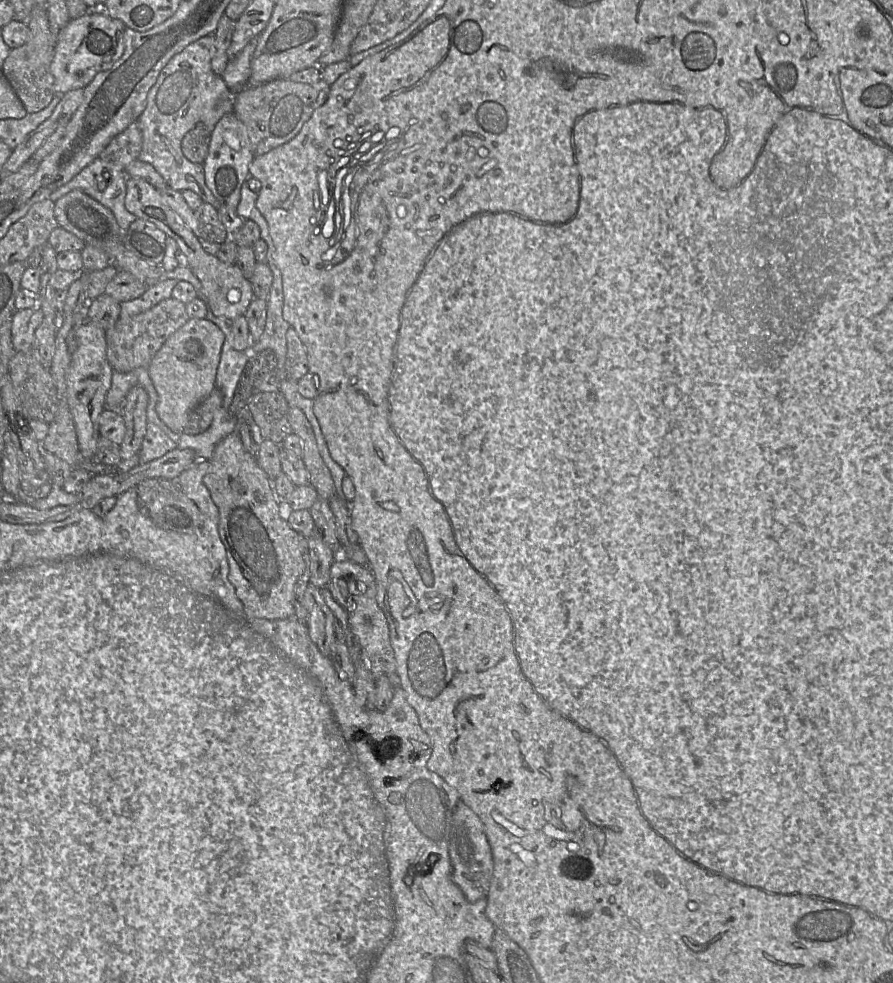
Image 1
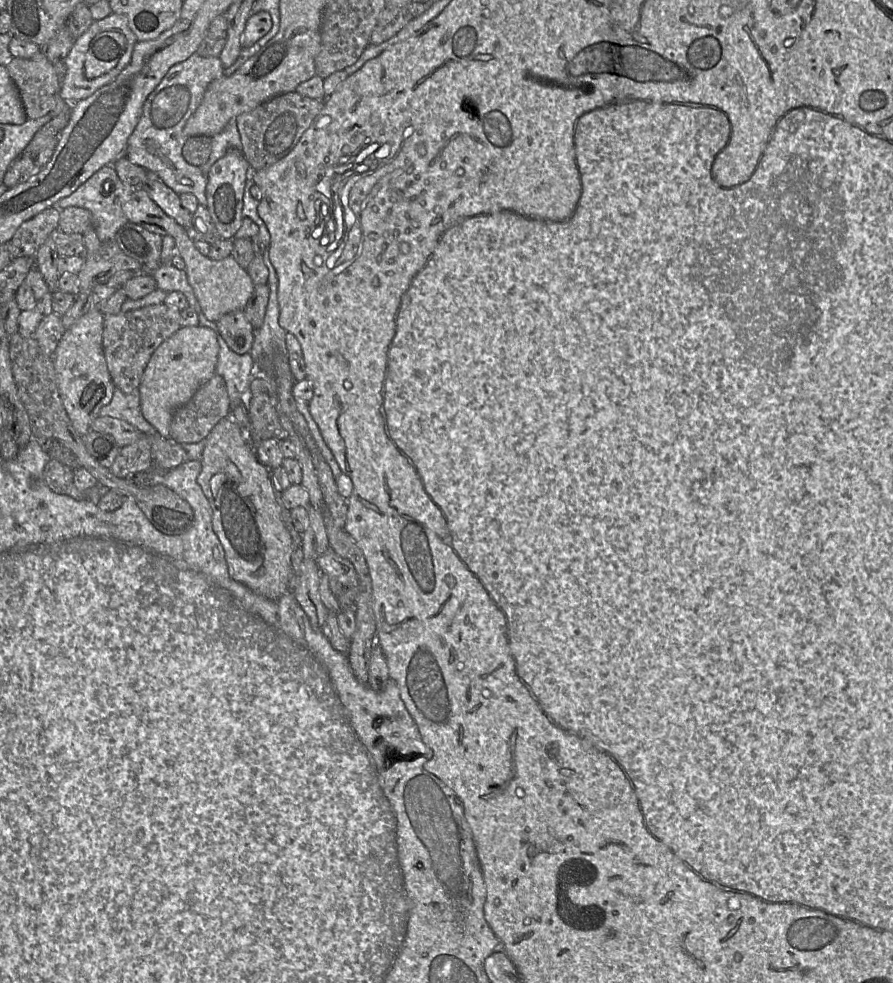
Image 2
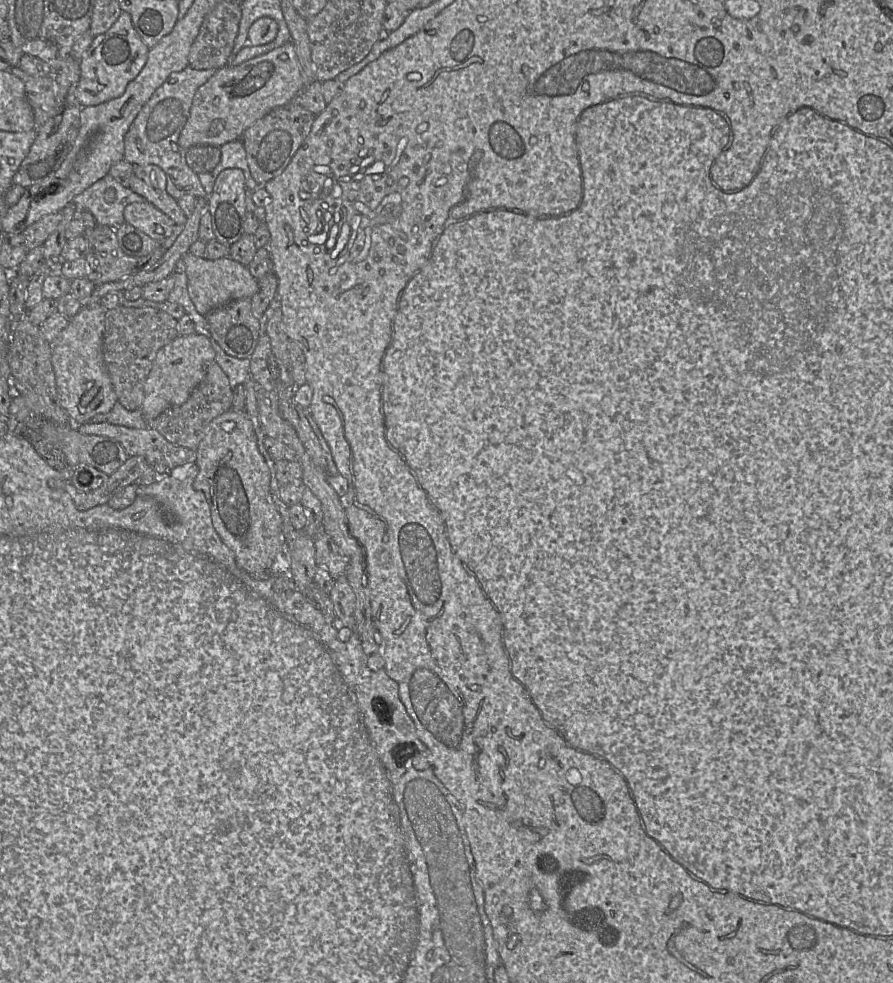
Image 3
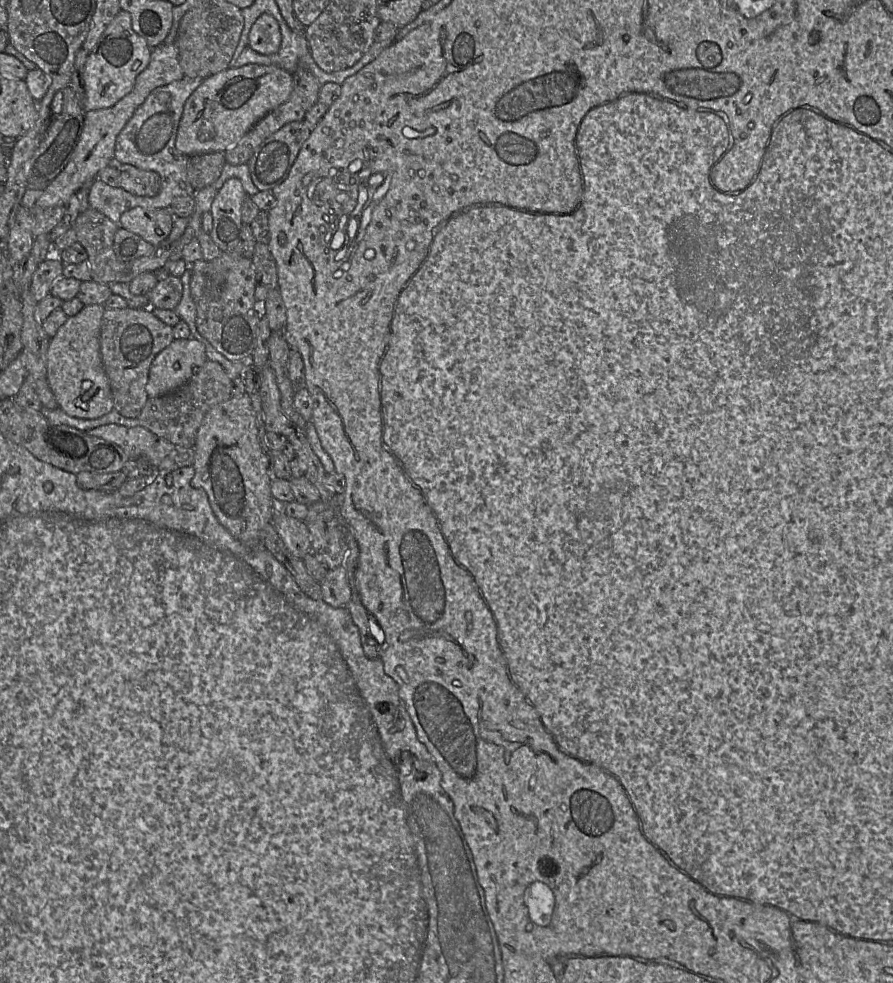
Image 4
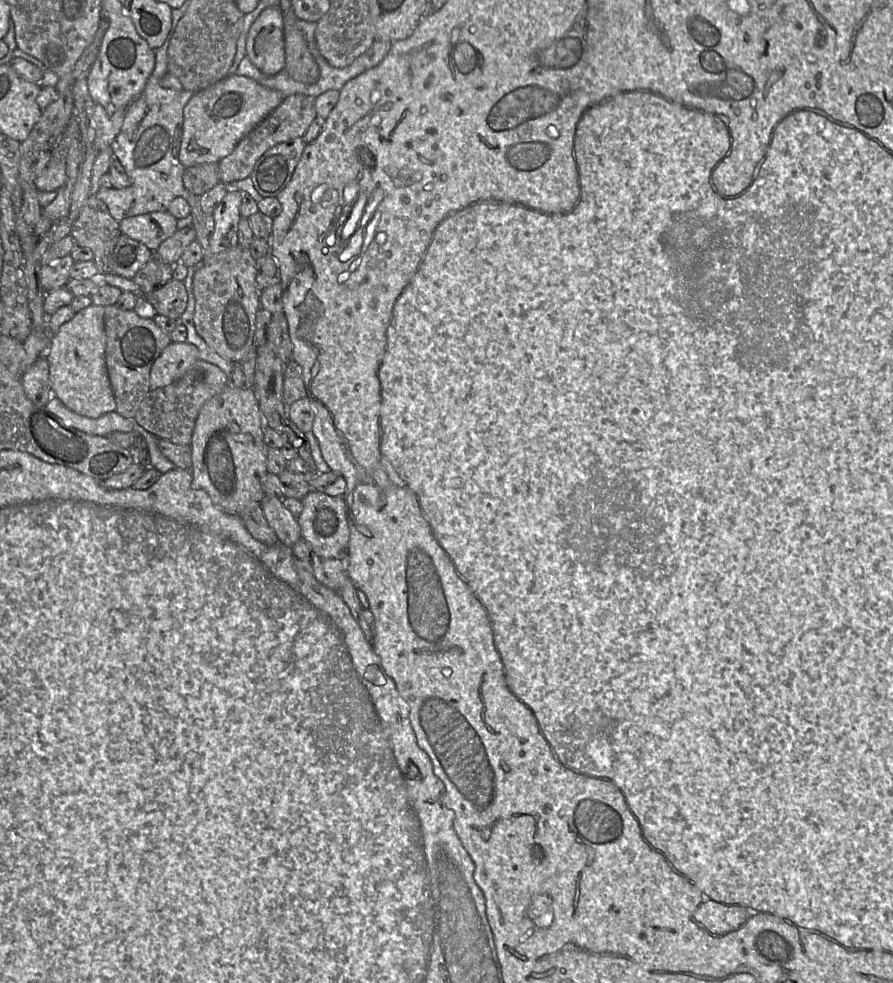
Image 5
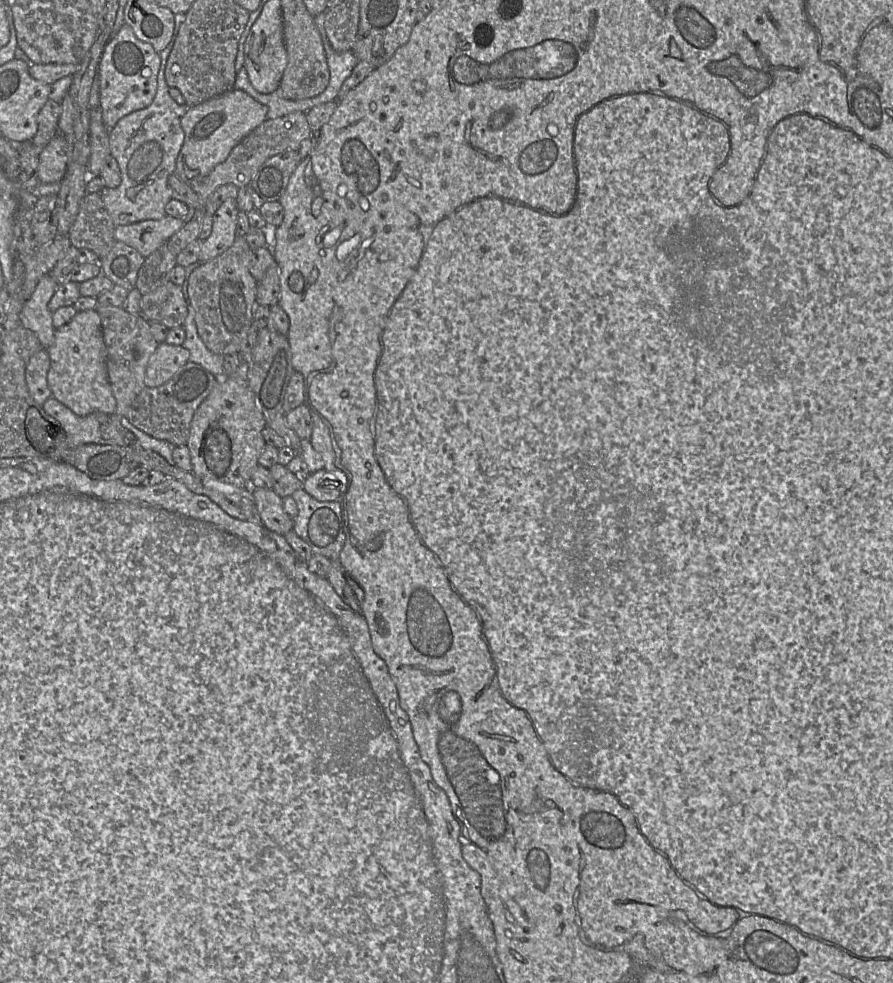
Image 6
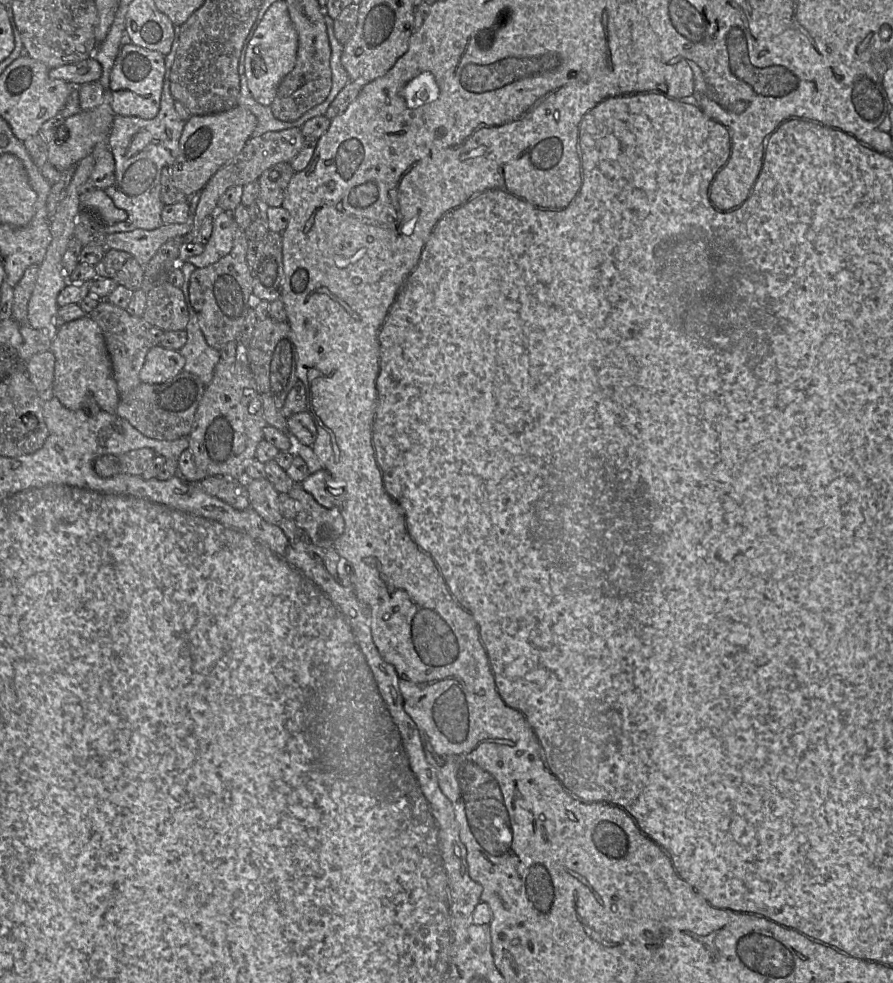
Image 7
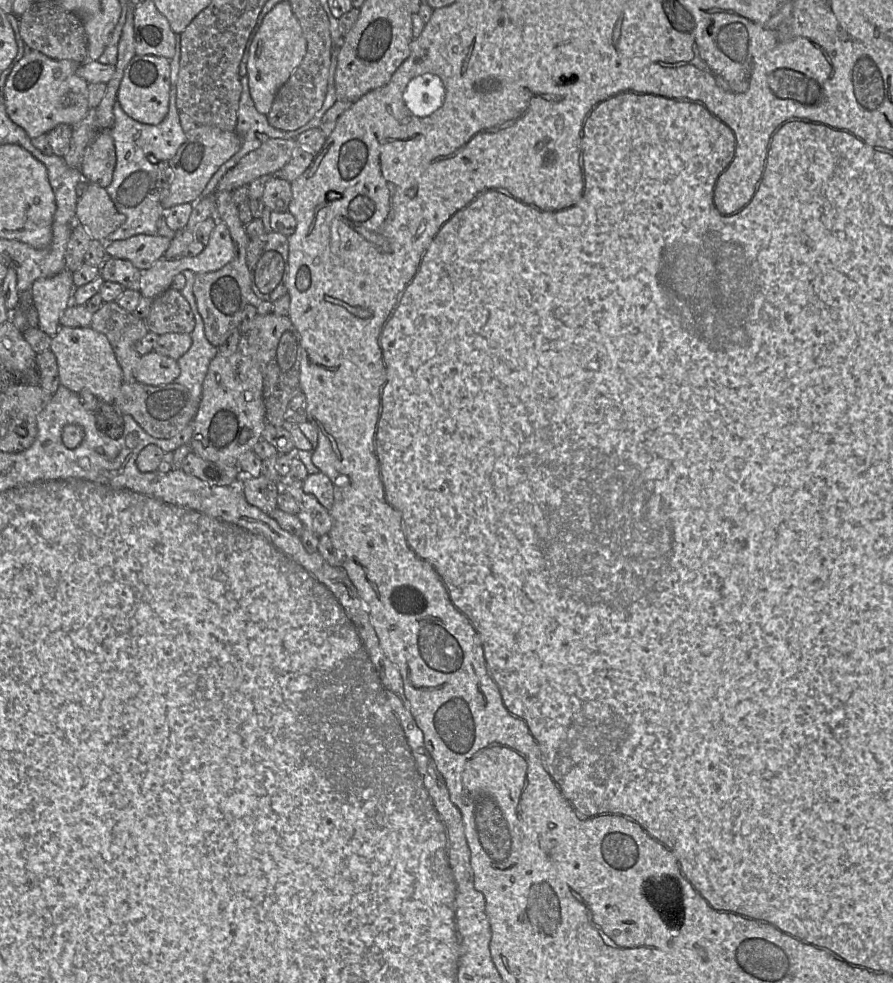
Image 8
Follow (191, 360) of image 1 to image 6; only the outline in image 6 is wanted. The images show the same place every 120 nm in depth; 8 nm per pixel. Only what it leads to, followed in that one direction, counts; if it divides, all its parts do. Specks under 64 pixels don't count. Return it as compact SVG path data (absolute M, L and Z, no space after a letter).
M160 343L151 356L145 375L146 387L159 387L189 362L190 352L182 345Z

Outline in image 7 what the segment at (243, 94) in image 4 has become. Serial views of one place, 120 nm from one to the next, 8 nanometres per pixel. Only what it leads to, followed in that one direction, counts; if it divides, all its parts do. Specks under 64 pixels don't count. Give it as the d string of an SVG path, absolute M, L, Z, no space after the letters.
M240 105L219 114L191 116L185 122L178 156L171 166L174 186L188 197L201 191L220 168L241 152L256 126L255 115Z

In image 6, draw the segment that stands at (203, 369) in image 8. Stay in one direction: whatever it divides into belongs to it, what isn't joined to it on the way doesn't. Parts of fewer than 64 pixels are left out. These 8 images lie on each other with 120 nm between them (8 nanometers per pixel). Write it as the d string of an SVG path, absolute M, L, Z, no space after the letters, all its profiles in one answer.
M199 260L187 267L185 267L185 278L184 282L181 285L183 296L187 306L187 317L182 325L185 329L185 340L182 344L184 348L189 350L190 357L189 361L194 362L202 366L204 369L212 373L216 379L223 379L225 376L224 373L224 362L223 356L219 354L215 354L210 351L205 344L203 343L202 339L198 335L197 326L195 323L195 312L191 305L190 298L188 295L188 280L191 273L197 269L202 262Z

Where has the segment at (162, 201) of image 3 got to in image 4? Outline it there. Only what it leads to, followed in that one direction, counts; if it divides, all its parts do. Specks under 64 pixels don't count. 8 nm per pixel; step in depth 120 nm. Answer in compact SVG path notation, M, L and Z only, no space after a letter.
M116 161L110 165L115 165L120 172L120 188L136 196L153 197L158 194L161 179L156 172L141 170L133 165Z

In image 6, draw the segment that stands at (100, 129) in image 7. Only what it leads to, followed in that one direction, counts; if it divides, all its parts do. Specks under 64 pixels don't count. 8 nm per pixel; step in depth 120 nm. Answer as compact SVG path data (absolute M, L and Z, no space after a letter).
M58 133L40 153L39 181L44 184L61 183L67 168L67 142Z

